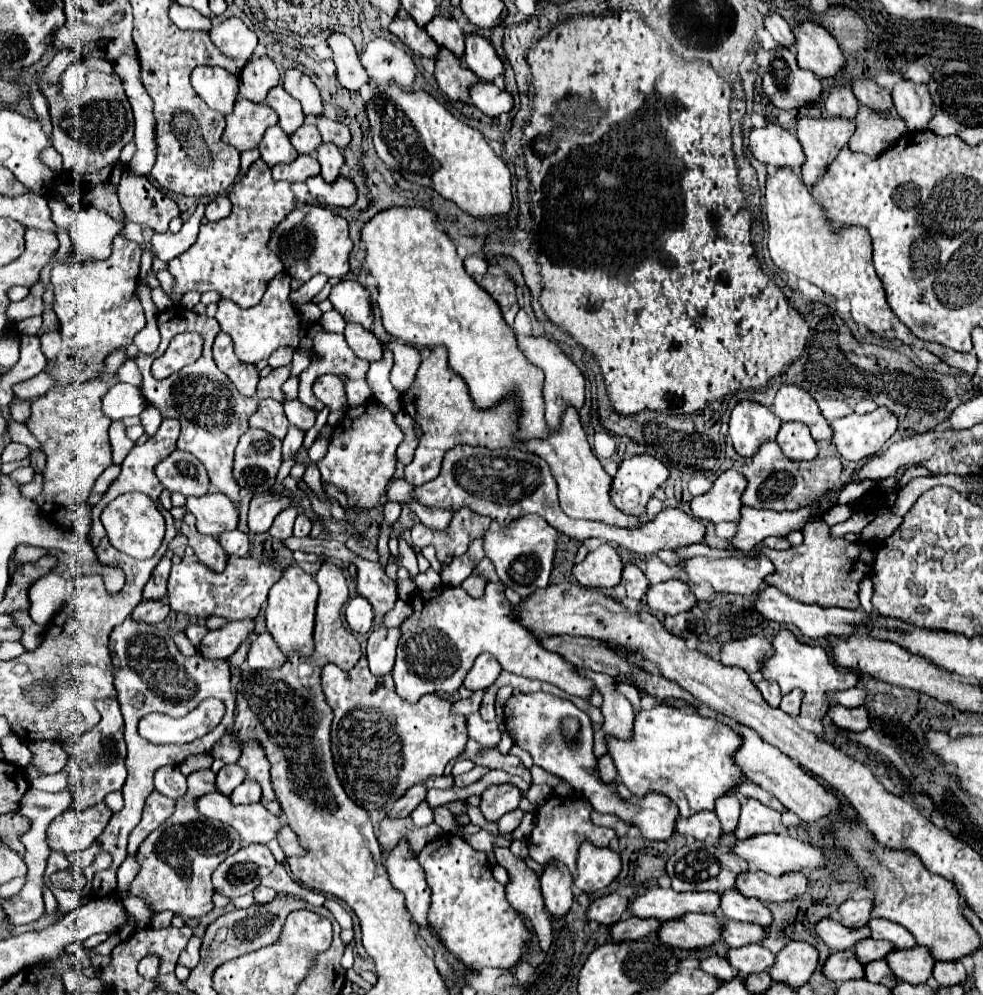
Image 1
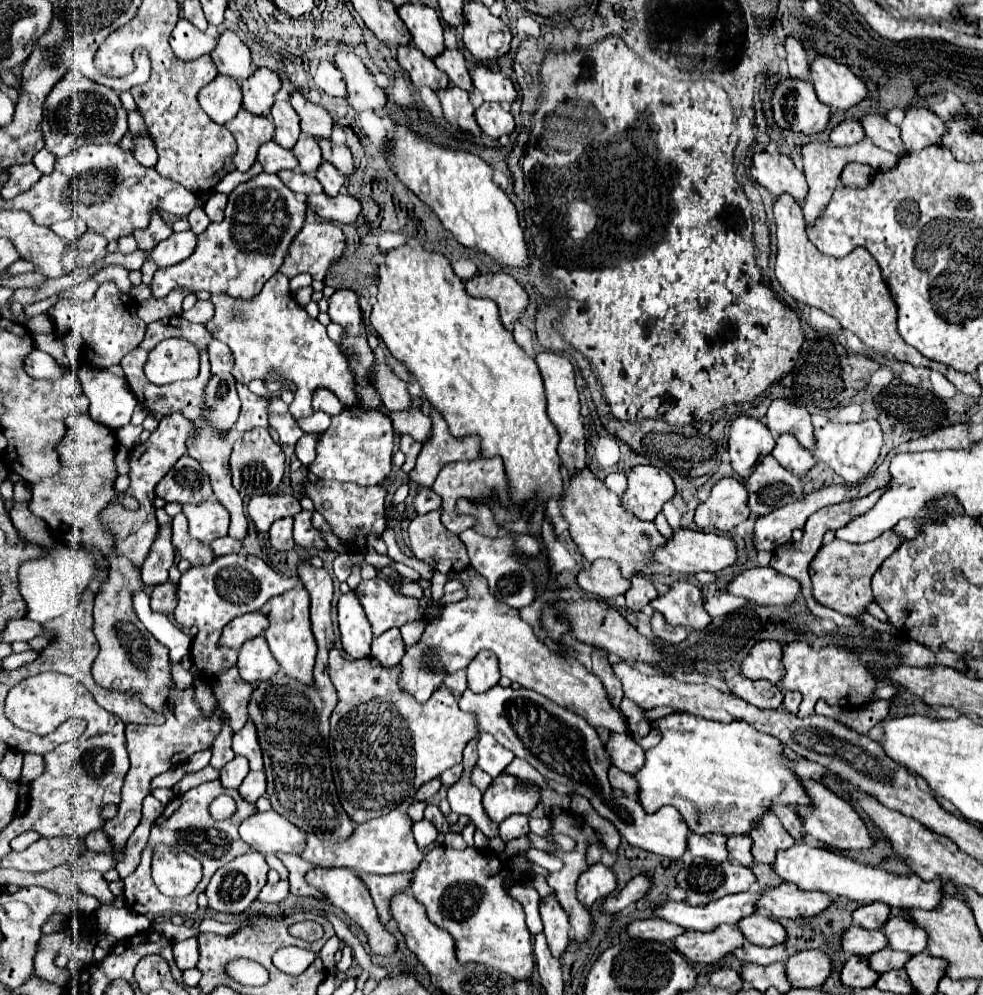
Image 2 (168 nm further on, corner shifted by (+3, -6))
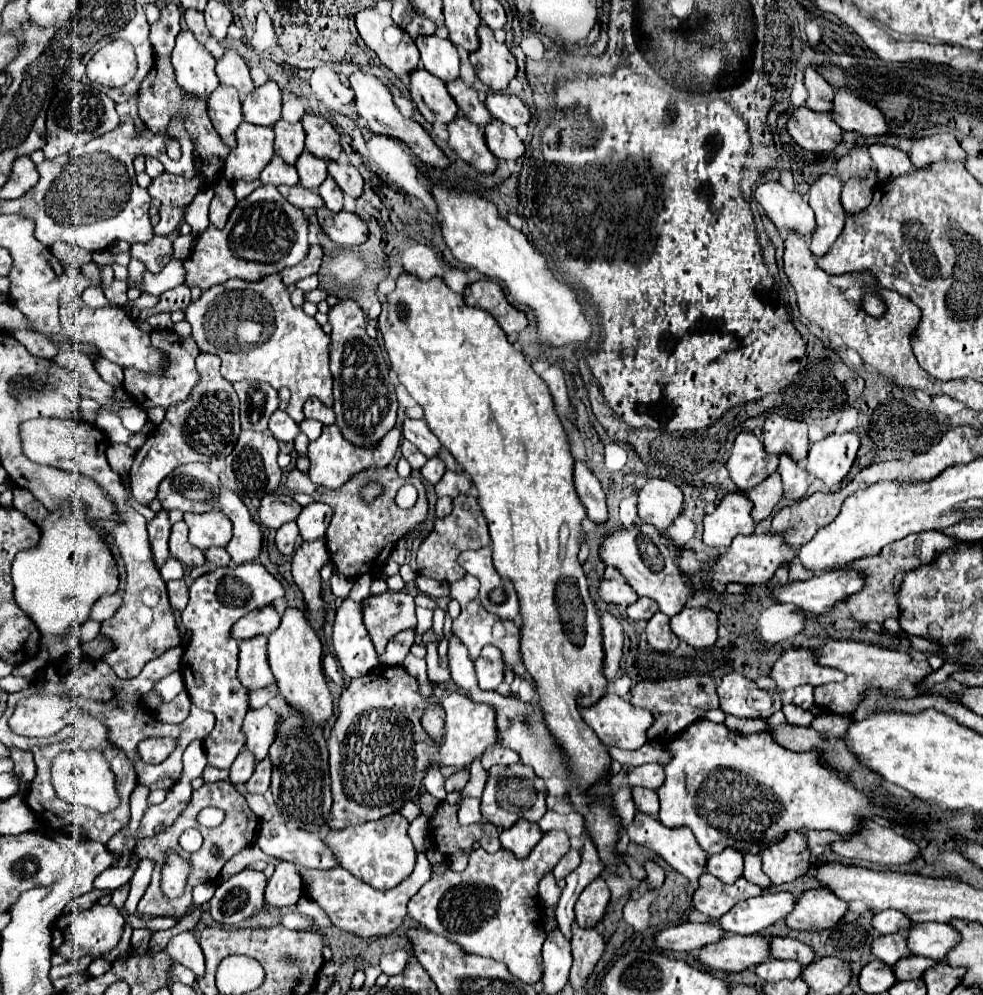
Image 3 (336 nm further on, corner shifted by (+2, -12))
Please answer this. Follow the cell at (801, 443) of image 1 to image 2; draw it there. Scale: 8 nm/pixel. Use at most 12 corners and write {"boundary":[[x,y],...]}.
{"boundary":[[780,435],[772,455],[798,477],[816,463],[794,435]]}

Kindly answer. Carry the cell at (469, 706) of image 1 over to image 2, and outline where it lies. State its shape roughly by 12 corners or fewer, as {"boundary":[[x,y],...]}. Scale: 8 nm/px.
{"boundary":[[464,691],[460,709],[630,845],[670,859],[674,807],[614,797],[594,727],[536,691]]}

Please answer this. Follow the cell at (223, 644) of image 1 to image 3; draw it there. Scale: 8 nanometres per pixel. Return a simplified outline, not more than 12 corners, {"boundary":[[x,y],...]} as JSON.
{"boundary":[[275,607],[247,613],[233,625],[237,641],[269,637],[281,617]]}

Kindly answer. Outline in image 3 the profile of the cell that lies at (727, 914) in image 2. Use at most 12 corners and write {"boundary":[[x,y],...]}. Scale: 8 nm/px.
{"boundary":[[789,891],[737,903],[717,923],[735,935],[761,933],[795,905]]}

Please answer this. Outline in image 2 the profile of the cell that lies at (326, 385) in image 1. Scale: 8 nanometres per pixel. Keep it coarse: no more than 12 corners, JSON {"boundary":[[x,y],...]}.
{"boundary":[[328,389],[314,391],[314,411],[338,415],[344,409]]}

